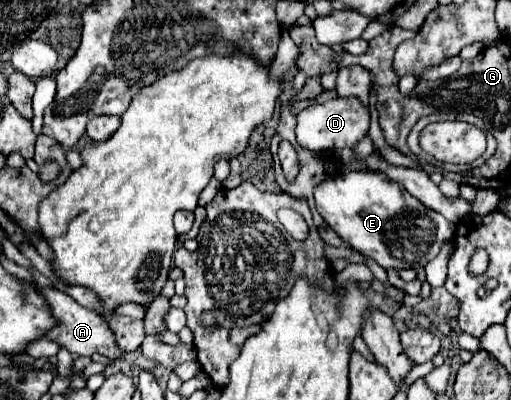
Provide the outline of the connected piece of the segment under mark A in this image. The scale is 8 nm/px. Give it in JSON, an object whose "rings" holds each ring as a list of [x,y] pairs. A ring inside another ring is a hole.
{"rings":[[[42,287],[40,293],[44,295],[44,299],[48,299],[48,307],[52,307],[52,313],[56,315],[56,319],[60,319],[60,327],[56,327],[58,331],[48,333],[50,339],[54,339],[60,347],[66,347],[70,353],[78,353],[78,355],[84,355],[84,357],[100,353],[100,355],[108,357],[110,361],[122,359],[124,351],[116,345],[116,337],[114,337],[112,329],[108,327],[108,319],[96,315],[94,311],[84,309],[70,295],[66,295],[66,293],[62,293],[54,287]]]}

